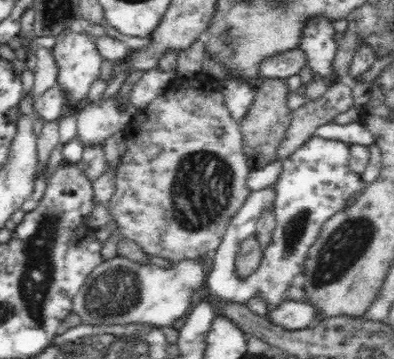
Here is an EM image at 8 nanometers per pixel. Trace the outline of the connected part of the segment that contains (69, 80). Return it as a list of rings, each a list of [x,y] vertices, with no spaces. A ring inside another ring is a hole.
[[[64,30],[64,34],[59,36],[56,41],[52,54],[58,66],[57,85],[63,89],[66,114],[73,115],[87,103],[91,86],[100,79],[103,56],[99,54],[94,42],[86,34],[76,34],[72,30]]]

